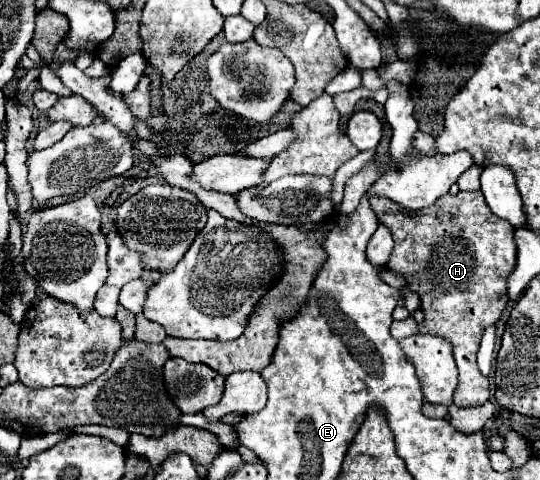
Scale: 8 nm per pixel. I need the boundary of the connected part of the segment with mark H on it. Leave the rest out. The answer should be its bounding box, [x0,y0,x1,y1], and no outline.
[370,191,516,407]

